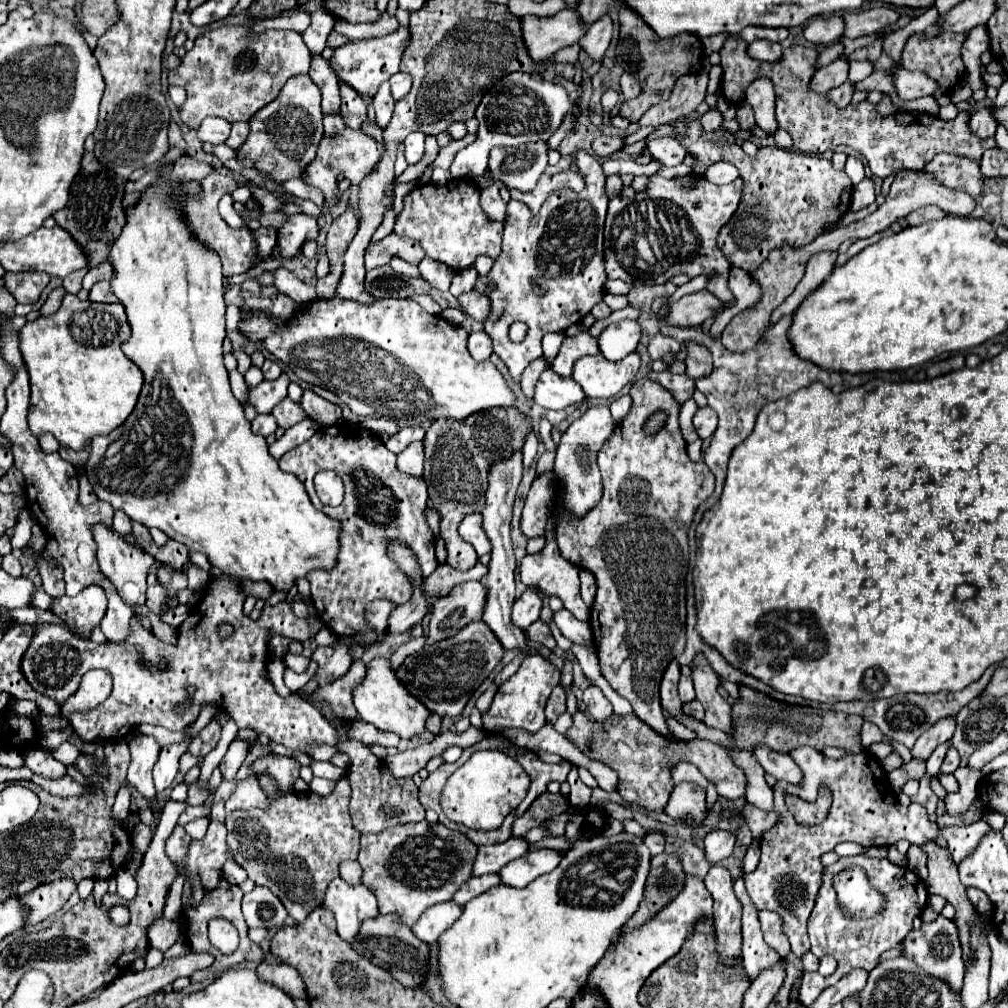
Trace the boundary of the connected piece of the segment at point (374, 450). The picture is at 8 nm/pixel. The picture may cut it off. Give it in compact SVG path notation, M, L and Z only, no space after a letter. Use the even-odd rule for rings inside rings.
M349 425L321 427L307 443L295 447L279 459L279 467L293 473L307 489L315 509L343 523L339 563L331 571L313 571L307 575L311 583L313 605L323 621L335 635L349 637L367 627L365 605L373 599L389 599L403 605L413 595L413 581L389 557L387 543L399 539L415 553L421 565L421 577L429 577L437 569L435 539L425 523L423 511L427 507L427 483L423 477L407 475L397 469L397 455L391 453L379 435ZM323 469L333 469L345 485L345 499L339 507L329 507L319 501L313 477Z

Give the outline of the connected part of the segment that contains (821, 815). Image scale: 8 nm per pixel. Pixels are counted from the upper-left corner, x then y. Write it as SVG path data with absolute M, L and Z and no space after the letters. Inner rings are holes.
M821 787L819 795L815 801L805 801L799 795L785 795L785 805L789 809L789 813L797 819L797 823L803 825L817 825L823 823L823 819L827 817L827 811L831 807L831 789L829 787Z

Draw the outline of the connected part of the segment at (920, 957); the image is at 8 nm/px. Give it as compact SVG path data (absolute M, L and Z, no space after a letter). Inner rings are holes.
M939 915L935 921L923 923L921 929L911 931L907 935L907 939L903 939L903 957L915 961L927 975L945 981L955 995L961 991L965 967L963 967L963 959L961 959L961 951L959 951L959 935L957 935L955 923L951 923L951 919L945 919L943 915Z

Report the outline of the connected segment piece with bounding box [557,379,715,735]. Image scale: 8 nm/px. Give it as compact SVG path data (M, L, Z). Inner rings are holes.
M639 379L631 387L635 407L631 415L617 425L611 439L599 451L599 469L603 475L603 499L583 519L561 519L557 525L559 551L565 559L591 571L597 579L597 597L591 607L589 625L593 629L599 665L609 685L625 697L639 719L651 725L655 731L669 735L659 685L671 659L685 649L685 575L689 565L689 537L687 531L693 523L695 511L705 503L715 489L715 477L707 471L705 463L693 463L685 451L685 439L679 427L681 403L657 381ZM653 411L665 411L669 421L657 435L645 435L641 431L645 419Z

